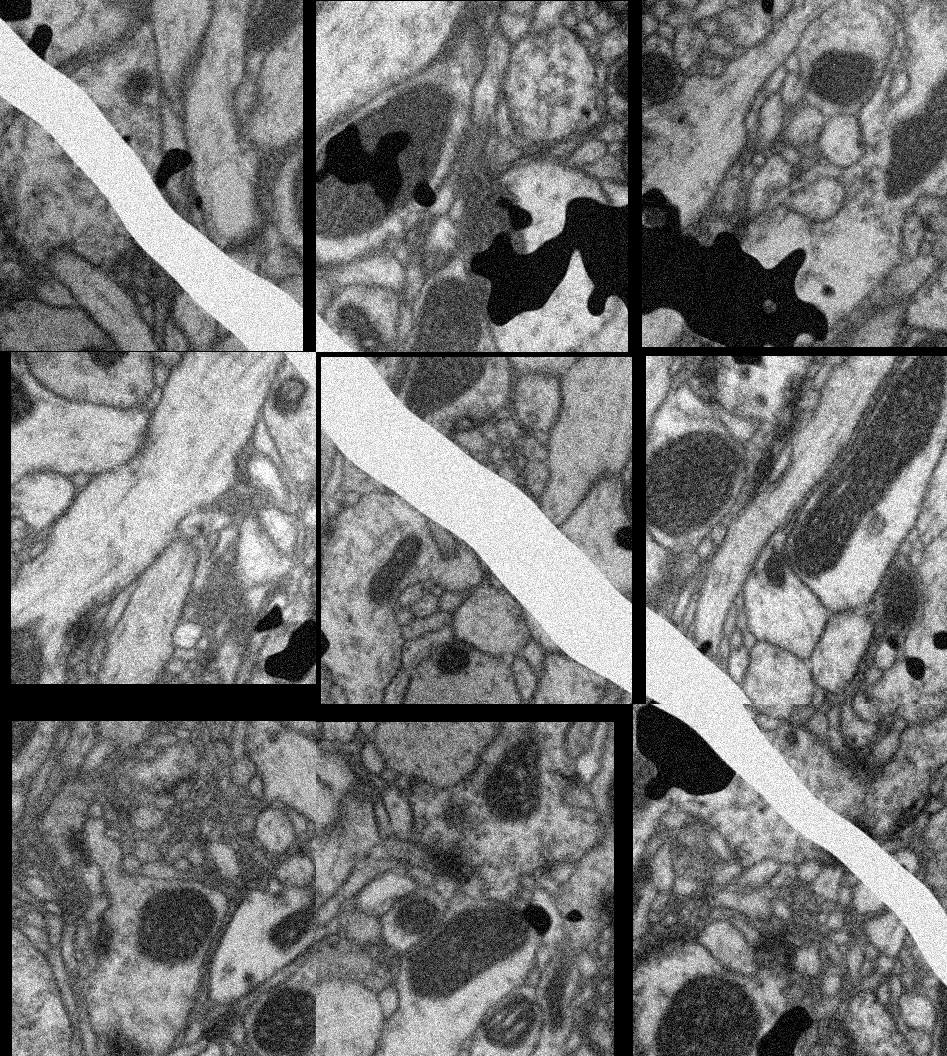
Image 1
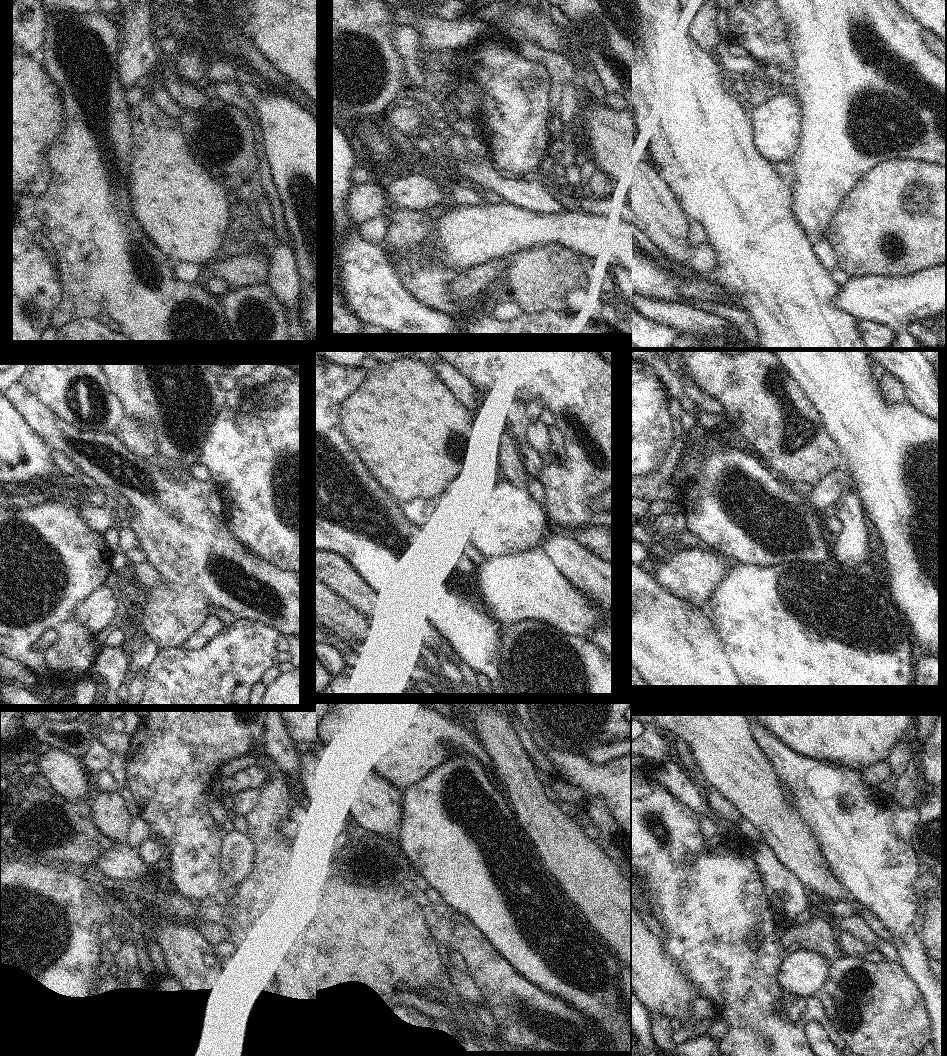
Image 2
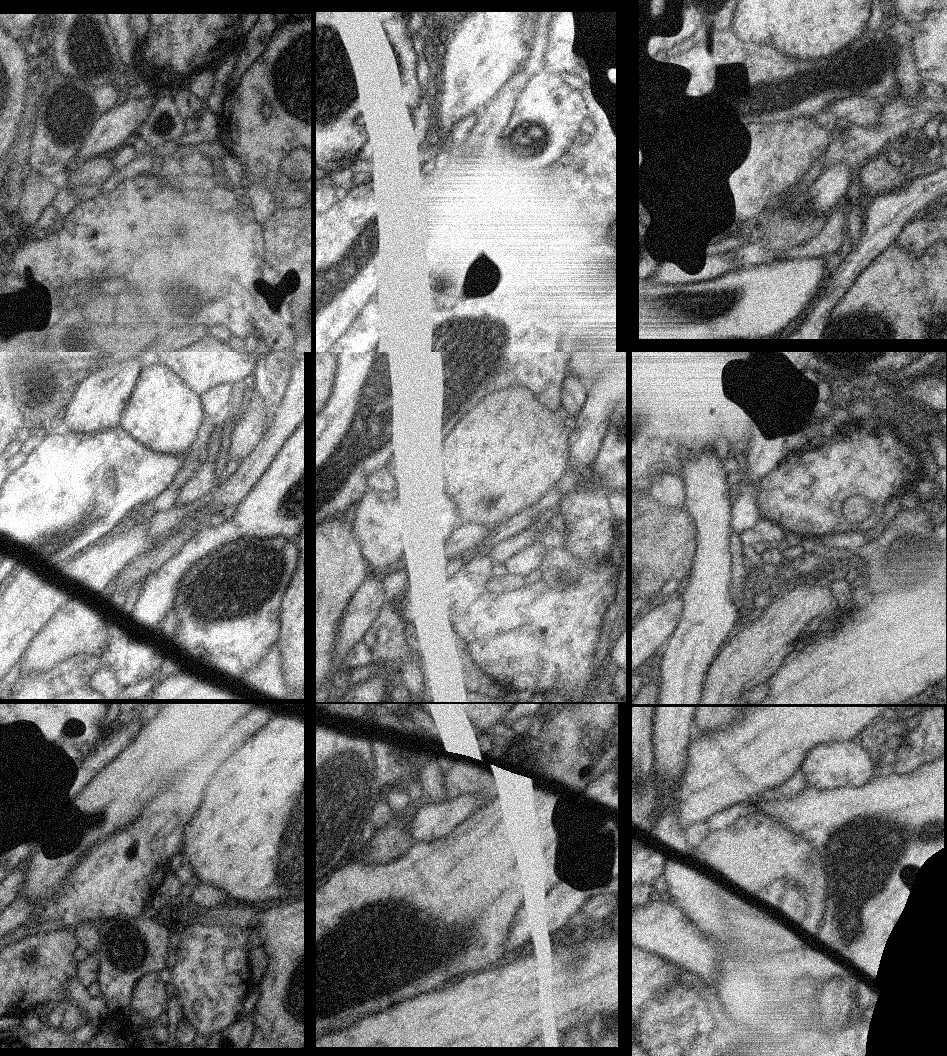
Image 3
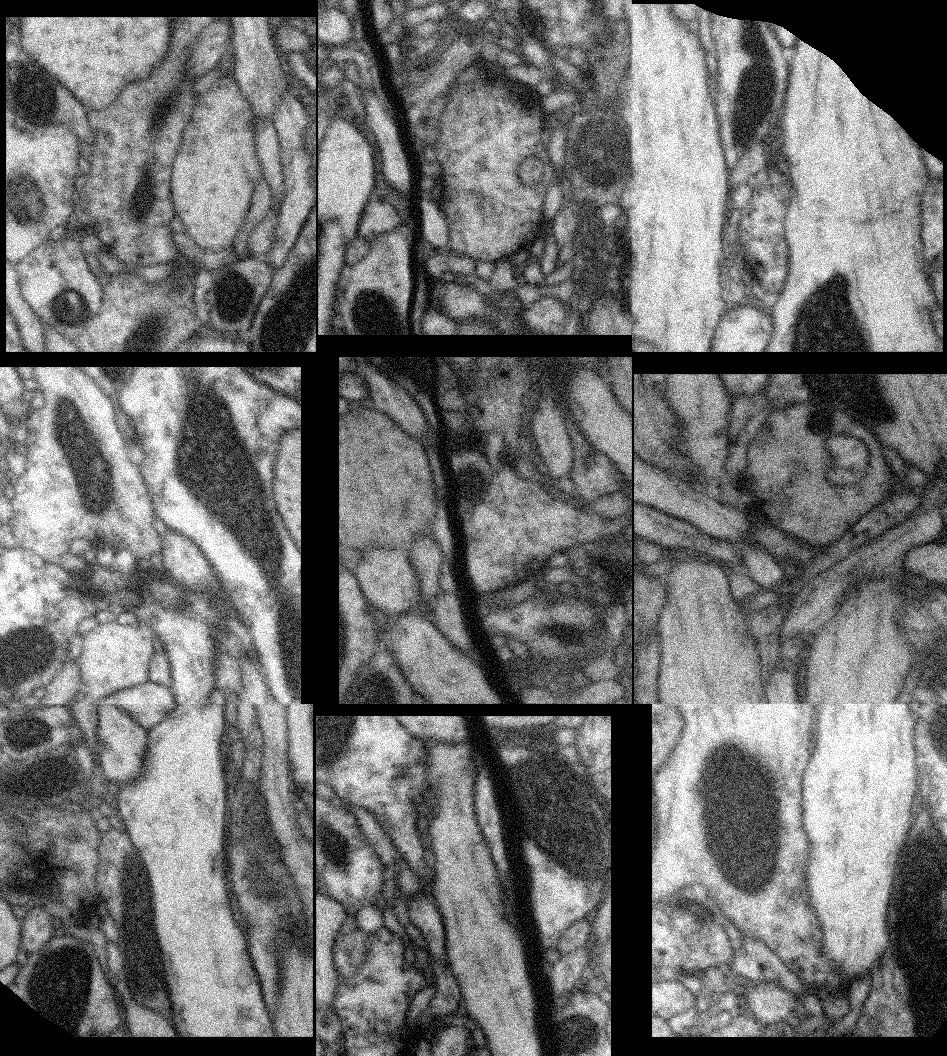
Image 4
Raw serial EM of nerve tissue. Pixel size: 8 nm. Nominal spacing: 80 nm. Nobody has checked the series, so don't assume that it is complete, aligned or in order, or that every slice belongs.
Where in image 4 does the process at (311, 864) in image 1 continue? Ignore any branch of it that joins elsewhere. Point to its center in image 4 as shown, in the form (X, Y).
(379, 217)

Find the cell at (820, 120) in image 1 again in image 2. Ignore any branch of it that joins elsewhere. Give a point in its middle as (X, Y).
(816, 933)

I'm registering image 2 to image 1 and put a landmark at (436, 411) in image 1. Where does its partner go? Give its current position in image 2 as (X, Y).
(700, 466)

